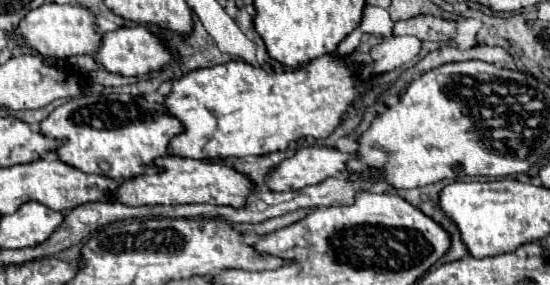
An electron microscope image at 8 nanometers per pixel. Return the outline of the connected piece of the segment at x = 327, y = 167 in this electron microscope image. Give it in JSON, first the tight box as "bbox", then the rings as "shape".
{"bbox":[265,148,347,192],"shape":[[[299,148],[265,176],[265,184],[273,192],[313,186],[343,172],[345,162],[347,154],[337,152],[335,148]]]}

